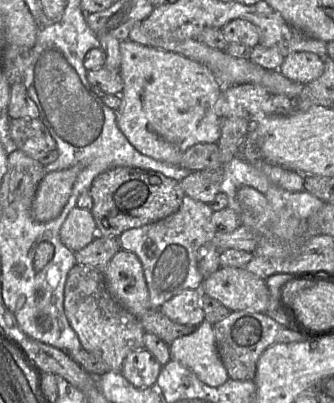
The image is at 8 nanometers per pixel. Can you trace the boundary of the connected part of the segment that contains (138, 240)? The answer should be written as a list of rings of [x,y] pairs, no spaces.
[[[185,195],[179,210],[157,222],[124,231],[120,248],[139,258],[149,292],[149,306],[159,309],[167,300],[185,289],[201,289],[203,276],[198,268],[198,251],[216,235],[213,211],[208,204]]]

